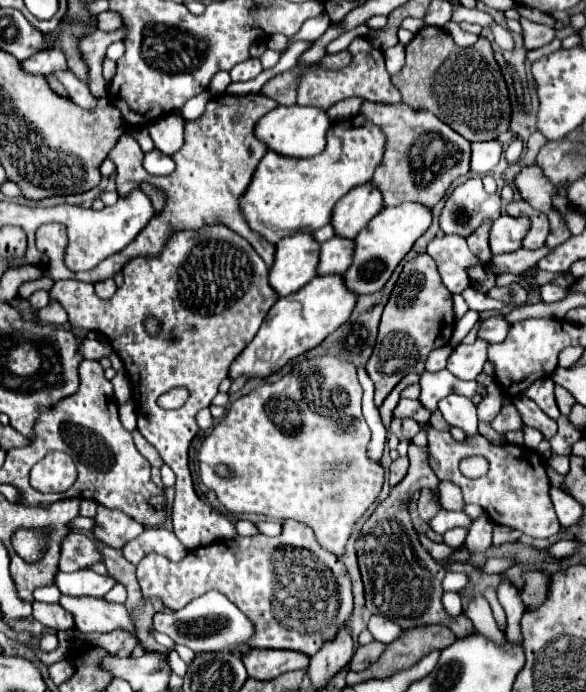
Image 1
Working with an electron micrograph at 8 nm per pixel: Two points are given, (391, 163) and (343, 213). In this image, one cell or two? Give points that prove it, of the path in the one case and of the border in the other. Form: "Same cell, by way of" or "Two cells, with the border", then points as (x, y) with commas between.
Two cells, with the border (370, 182), (371, 185), (374, 185), (381, 192), (382, 206), (384, 208)

